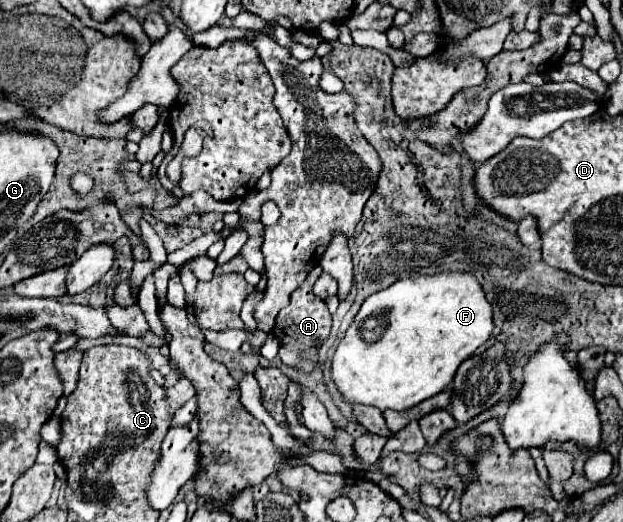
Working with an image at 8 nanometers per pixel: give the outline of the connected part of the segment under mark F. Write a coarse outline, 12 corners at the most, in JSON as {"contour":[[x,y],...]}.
{"contour":[[471,272],[371,294],[331,362],[349,404],[407,410],[495,330]]}

